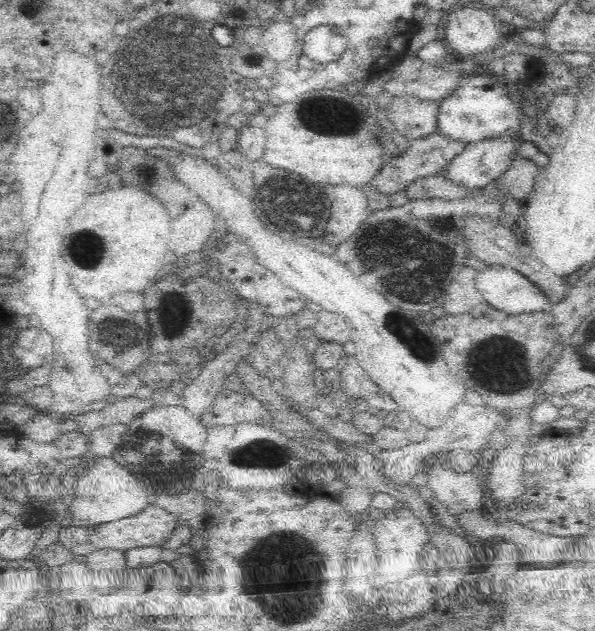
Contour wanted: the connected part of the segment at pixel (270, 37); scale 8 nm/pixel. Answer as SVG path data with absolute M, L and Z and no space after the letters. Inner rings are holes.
M279 17L275 21L266 23L261 44L267 51L267 58L285 62L293 56L298 43L295 27L291 25L291 18Z

